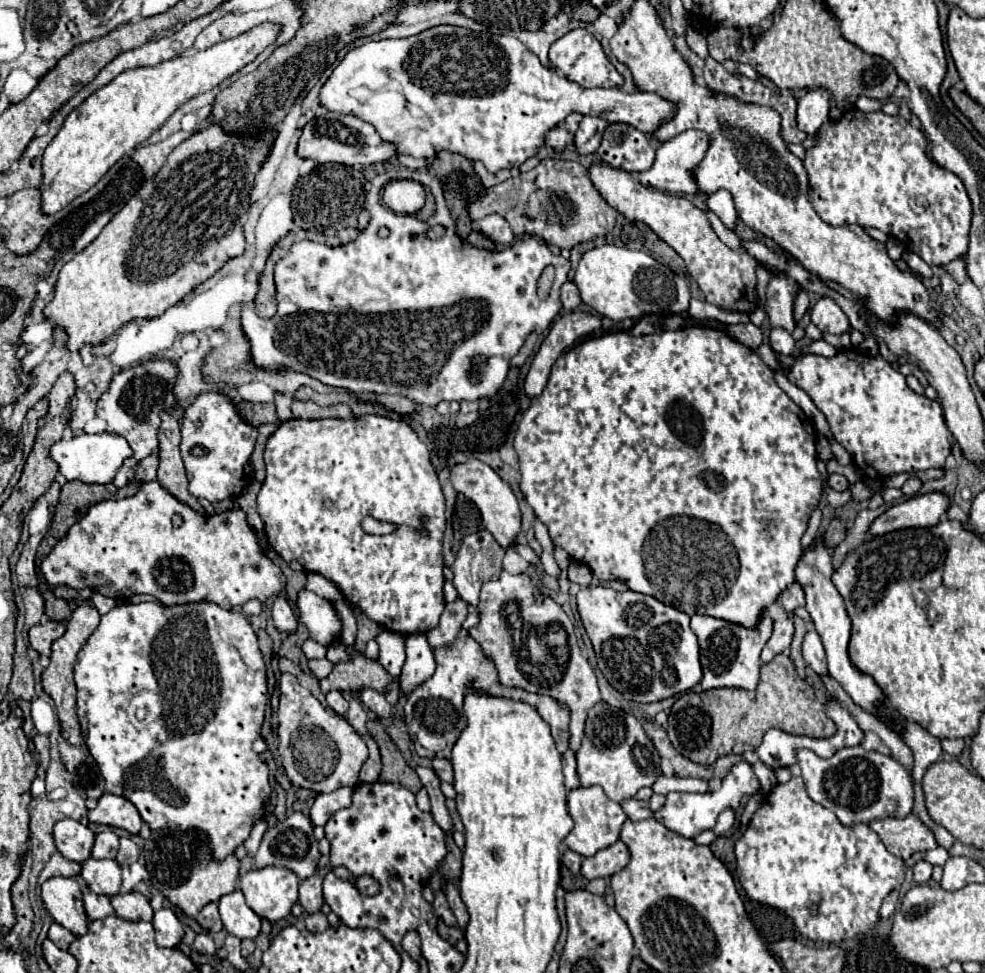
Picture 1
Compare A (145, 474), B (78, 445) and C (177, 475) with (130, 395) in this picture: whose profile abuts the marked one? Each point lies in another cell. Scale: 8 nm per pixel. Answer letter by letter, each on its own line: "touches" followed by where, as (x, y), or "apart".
A: touches (144, 457)
B: touches (128, 445)
C: touches (159, 427)

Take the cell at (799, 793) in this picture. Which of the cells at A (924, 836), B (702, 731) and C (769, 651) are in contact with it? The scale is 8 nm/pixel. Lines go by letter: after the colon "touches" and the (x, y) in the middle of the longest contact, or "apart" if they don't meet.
A: touches (884, 844)
B: apart
C: apart

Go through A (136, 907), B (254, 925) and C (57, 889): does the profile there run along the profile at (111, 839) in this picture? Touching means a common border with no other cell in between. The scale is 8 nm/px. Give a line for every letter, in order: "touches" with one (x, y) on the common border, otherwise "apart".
A: apart
B: apart
C: apart

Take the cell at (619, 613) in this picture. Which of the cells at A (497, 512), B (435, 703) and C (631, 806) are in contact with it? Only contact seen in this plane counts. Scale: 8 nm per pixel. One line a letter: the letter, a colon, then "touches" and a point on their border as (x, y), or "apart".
A: apart
B: apart
C: apart

